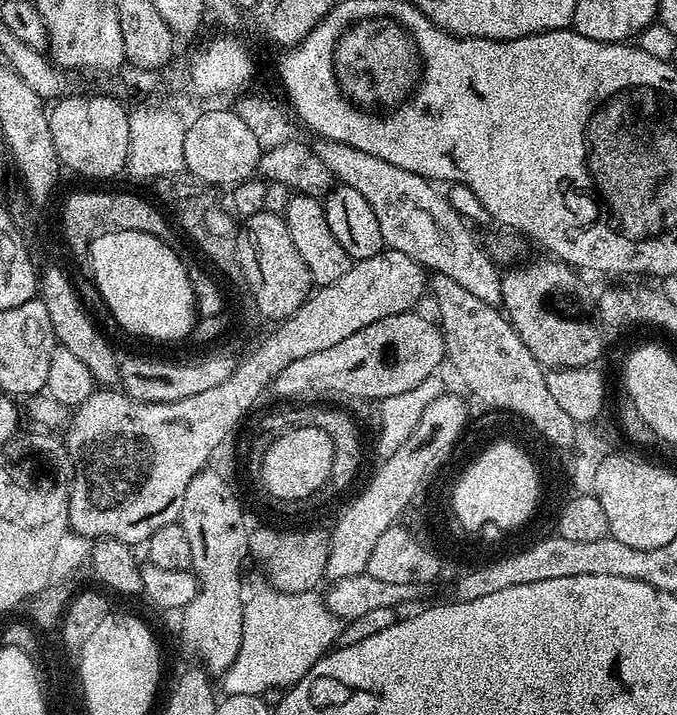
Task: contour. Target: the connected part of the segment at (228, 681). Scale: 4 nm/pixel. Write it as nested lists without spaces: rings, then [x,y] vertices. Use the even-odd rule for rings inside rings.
[[[267,591],[247,597],[242,618],[242,646],[238,658],[234,658],[230,670],[222,677],[223,691],[229,696],[264,696],[267,688],[291,688],[332,651],[340,639],[342,621],[330,611],[319,591],[298,594]]]

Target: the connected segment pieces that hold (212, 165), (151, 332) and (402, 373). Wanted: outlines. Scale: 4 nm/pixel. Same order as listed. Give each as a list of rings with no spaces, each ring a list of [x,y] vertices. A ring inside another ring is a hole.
[[[231,107],[212,108],[202,113],[196,121],[191,121],[185,130],[184,167],[191,176],[197,176],[202,182],[213,186],[235,186],[243,180],[253,179],[260,166],[261,151],[253,131]]]
[[[118,230],[102,232],[92,239],[90,261],[92,276],[96,279],[96,288],[104,299],[112,316],[128,332],[136,336],[145,336],[148,340],[180,340],[188,338],[198,319],[196,295],[190,286],[185,261],[165,241],[138,230]]]
[[[413,310],[403,312],[402,314],[394,314],[390,318],[382,318],[378,322],[370,322],[370,326],[366,326],[362,330],[358,330],[358,334],[350,334],[350,338],[345,338],[342,342],[337,342],[334,346],[329,346],[327,350],[317,350],[315,354],[309,354],[307,358],[298,358],[295,362],[290,362],[290,366],[286,366],[286,370],[282,370],[276,375],[275,380],[270,385],[271,395],[276,396],[300,396],[296,398],[320,398],[316,396],[349,396],[352,400],[373,400],[379,402],[386,398],[394,398],[394,394],[406,394],[406,390],[414,390],[414,386],[419,386],[422,382],[426,382],[426,378],[437,375],[440,363],[445,363],[446,353],[444,351],[444,334],[443,331],[435,323],[432,324],[424,316],[419,316],[419,311]]]

